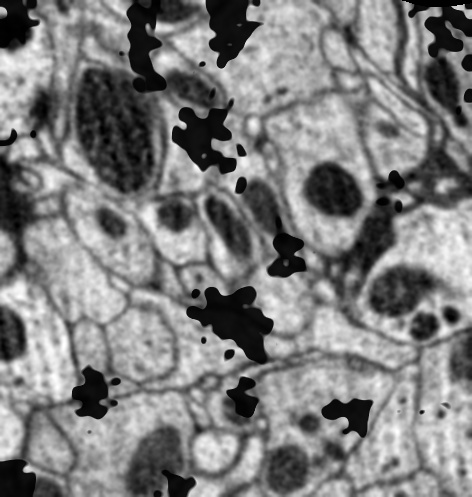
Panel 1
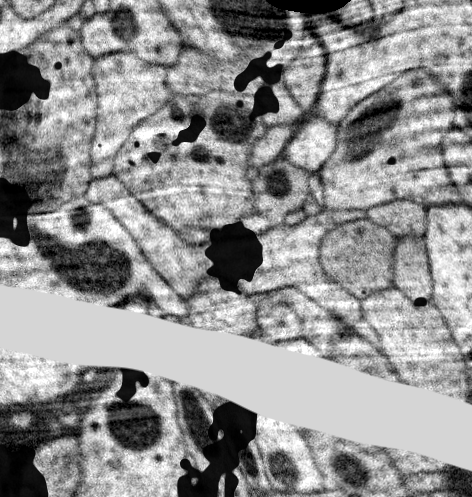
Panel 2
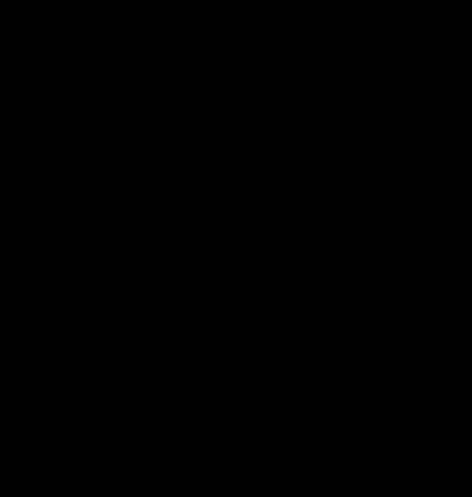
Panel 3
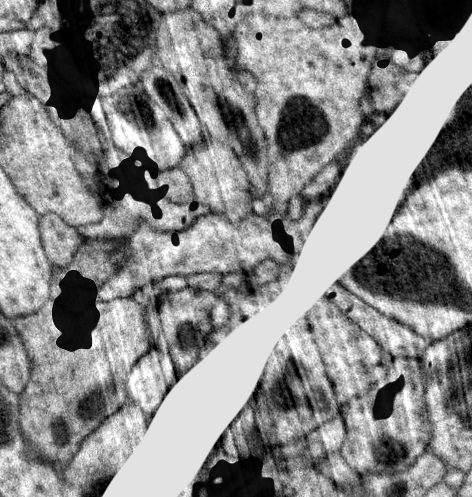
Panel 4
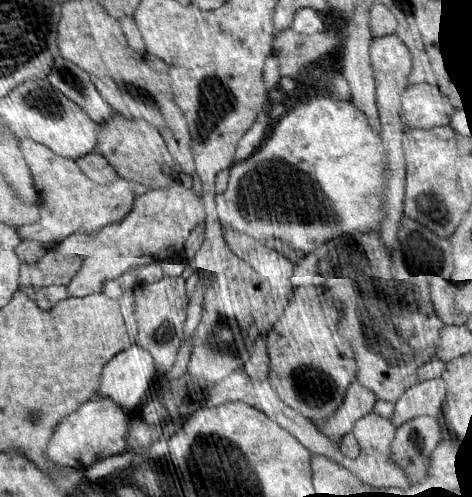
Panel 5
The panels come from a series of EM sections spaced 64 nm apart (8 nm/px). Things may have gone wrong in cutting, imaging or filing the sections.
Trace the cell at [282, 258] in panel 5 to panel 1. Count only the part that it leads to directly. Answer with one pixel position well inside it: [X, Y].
[213, 340]

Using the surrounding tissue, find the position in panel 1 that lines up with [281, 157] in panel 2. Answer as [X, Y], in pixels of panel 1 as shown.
[240, 443]

